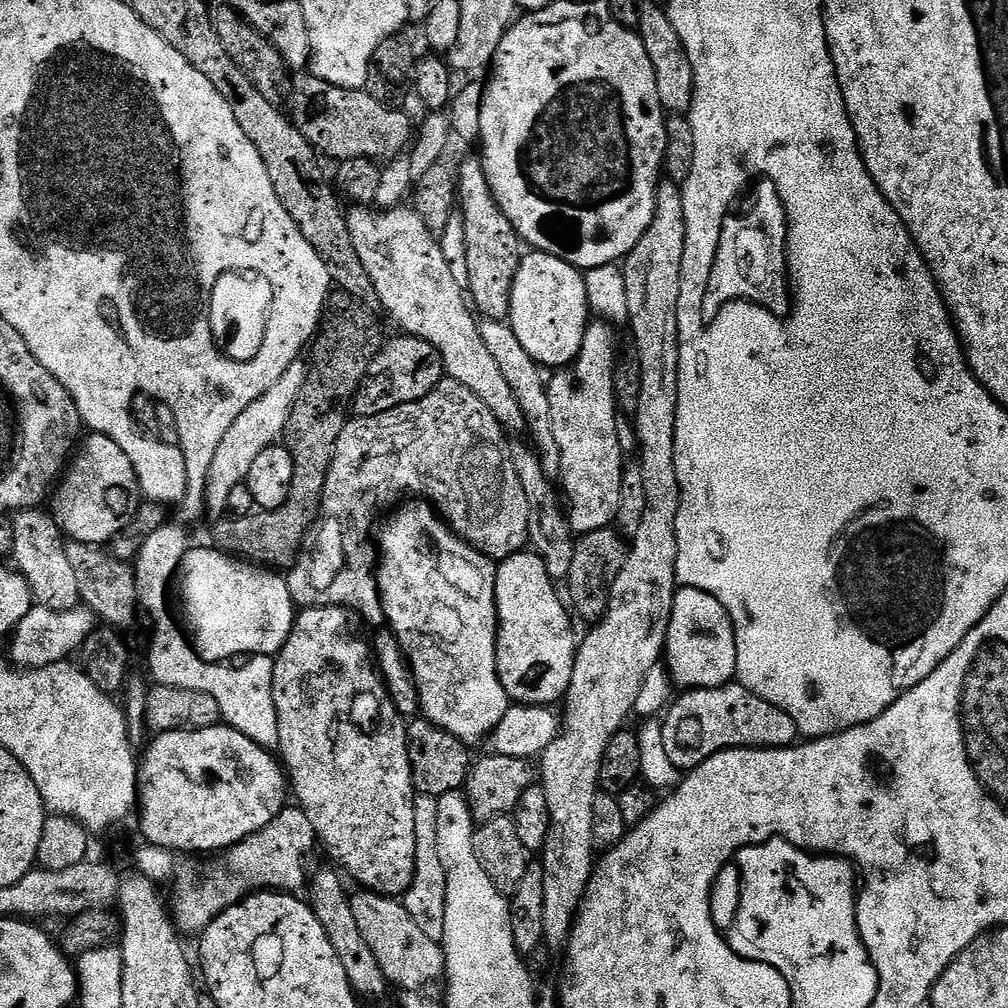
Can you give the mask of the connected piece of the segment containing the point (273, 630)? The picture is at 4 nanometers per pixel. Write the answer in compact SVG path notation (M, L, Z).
M215 546L207 547L208 548L189 547L188 553L184 555L184 560L180 564L180 571L178 573L178 584L180 580L180 604L184 607L185 621L183 620L183 623L186 625L186 628L186 623L188 623L189 629L187 628L187 631L190 633L190 640L194 645L194 651L197 652L202 659L208 660L212 664L231 661L231 656L244 658L249 654L275 657L283 644L288 640L289 634L292 633L292 623L296 620L296 613L298 611L297 605L290 598L287 579L285 579L279 571L265 570L263 567L257 566L251 562L245 562L243 559L237 558L231 554L225 554Z

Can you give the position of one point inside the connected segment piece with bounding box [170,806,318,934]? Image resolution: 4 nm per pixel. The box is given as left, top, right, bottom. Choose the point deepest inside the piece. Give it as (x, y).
(275, 858)

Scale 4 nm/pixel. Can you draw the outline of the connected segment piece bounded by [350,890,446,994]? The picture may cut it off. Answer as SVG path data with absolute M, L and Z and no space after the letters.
M356 890L351 893L352 908L355 921L366 938L366 946L374 950L374 958L378 958L378 966L382 966L382 974L386 974L389 985L405 988L408 994L420 994L431 984L445 979L444 949L441 941L426 938L426 934L406 914L403 903L391 896L382 896L379 892Z

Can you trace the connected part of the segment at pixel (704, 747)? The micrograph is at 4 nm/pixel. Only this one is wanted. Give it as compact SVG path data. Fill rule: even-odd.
M739 682L723 684L720 688L693 688L681 691L663 713L660 729L662 746L666 746L666 758L670 758L672 765L681 770L696 768L714 754L724 752L728 748L791 748L798 740L796 723L794 718L790 718L790 714L758 698L758 694L746 690Z

